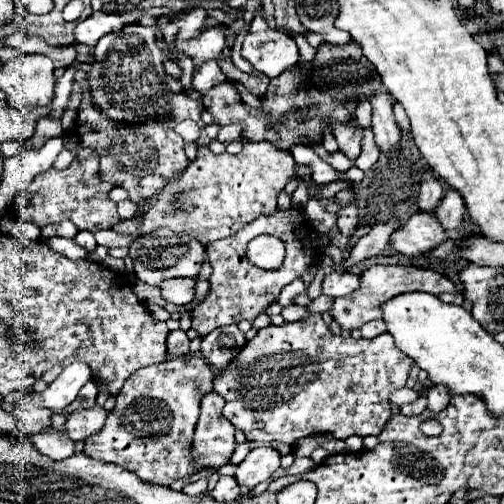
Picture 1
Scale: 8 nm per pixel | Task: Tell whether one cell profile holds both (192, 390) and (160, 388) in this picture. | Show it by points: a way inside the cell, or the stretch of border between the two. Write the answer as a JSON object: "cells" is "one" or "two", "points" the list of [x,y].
{"cells":"one","points":[[175,390]]}

